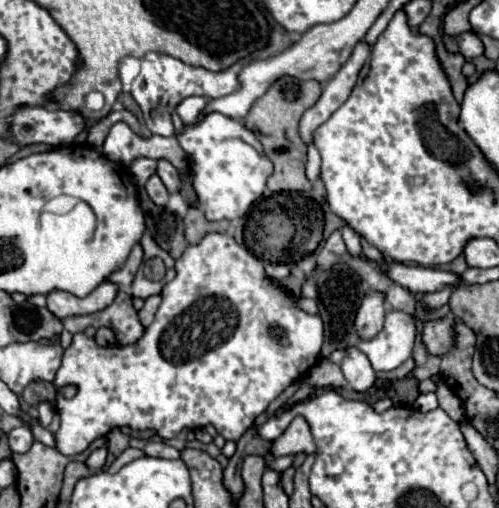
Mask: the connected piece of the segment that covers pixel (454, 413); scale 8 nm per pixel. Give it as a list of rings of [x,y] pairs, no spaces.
[[[431,376],[433,382],[437,382],[437,398],[439,398],[439,406],[455,420],[455,422],[463,422],[465,420],[465,410],[461,400],[451,392],[451,388],[447,384],[443,384],[437,376]]]

